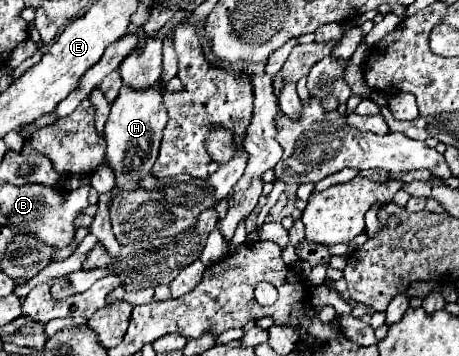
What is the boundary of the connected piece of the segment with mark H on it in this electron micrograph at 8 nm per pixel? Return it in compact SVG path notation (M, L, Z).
M121 87L119 97L113 101L111 105L111 113L109 119L105 123L105 141L107 141L107 149L105 149L105 165L111 167L111 171L115 173L115 187L119 191L135 191L141 187L141 179L145 179L153 165L157 163L157 155L159 155L159 145L161 145L161 131L167 123L167 111L161 105L161 87L149 87L147 91L135 91L131 87Z

